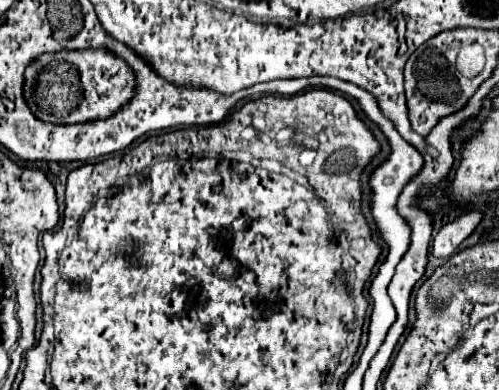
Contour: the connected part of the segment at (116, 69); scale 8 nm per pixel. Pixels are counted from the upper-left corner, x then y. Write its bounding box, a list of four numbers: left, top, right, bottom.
[23,48,135,124]

